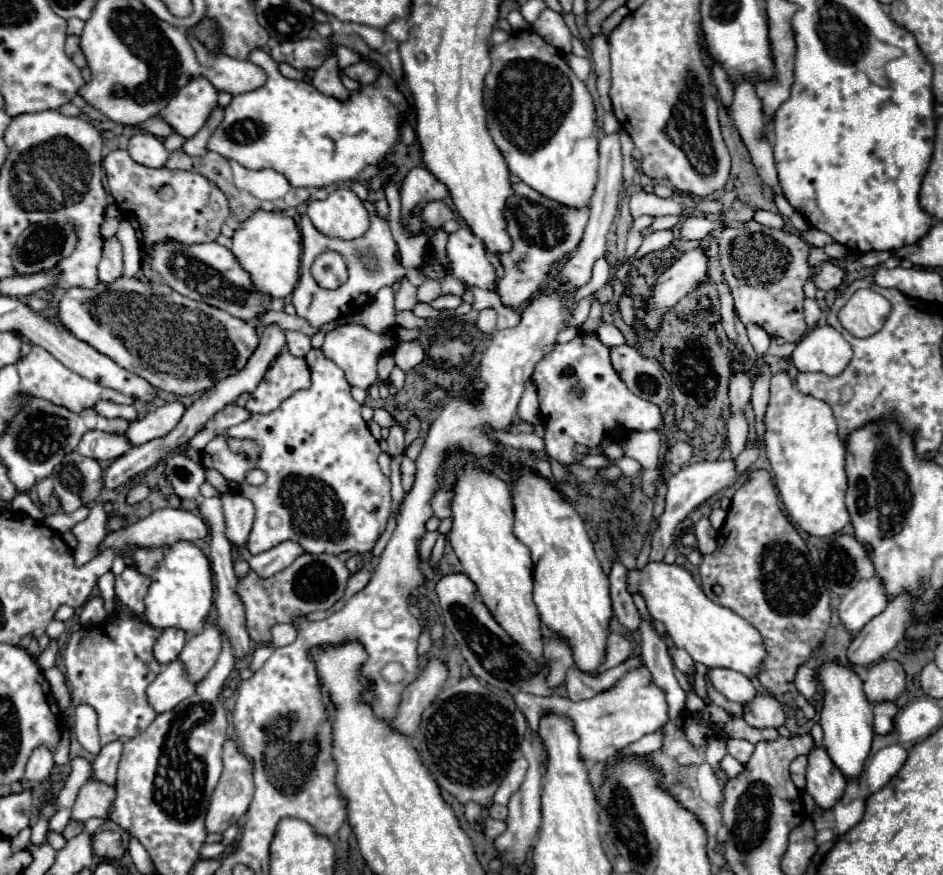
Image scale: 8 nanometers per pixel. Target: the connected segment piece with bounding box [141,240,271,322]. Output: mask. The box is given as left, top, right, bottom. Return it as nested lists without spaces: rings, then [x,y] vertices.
[[[163,240],[153,246],[143,244],[141,248],[141,256],[163,278],[163,282],[191,300],[211,304],[247,322],[257,322],[257,316],[269,308],[271,298],[255,292],[247,272],[235,262],[235,256],[217,242],[183,244],[177,240]]]

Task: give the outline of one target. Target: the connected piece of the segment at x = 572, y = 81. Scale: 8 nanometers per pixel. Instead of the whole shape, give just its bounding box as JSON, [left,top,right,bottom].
[485,30,599,210]

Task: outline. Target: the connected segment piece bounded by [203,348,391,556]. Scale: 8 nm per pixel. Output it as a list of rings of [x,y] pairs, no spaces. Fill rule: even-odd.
[[[311,348],[305,358],[311,370],[311,388],[295,392],[269,414],[251,414],[249,420],[231,426],[227,432],[227,436],[231,438],[253,440],[261,446],[261,456],[255,462],[245,454],[231,452],[223,436],[211,440],[203,448],[203,466],[221,472],[231,482],[237,482],[237,492],[251,500],[255,506],[255,522],[247,542],[251,556],[265,552],[285,540],[297,542],[309,554],[365,554],[373,550],[377,538],[385,530],[391,512],[391,482],[387,476],[383,476],[377,464],[377,456],[381,454],[379,442],[371,436],[367,422],[361,418],[361,406],[353,400],[351,386],[345,380],[343,370],[319,348]],[[251,468],[265,470],[267,482],[263,482],[261,486],[251,486],[245,480]]]

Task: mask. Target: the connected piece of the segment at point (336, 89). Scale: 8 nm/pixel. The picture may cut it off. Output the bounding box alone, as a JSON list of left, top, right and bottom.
[313,56,351,102]

